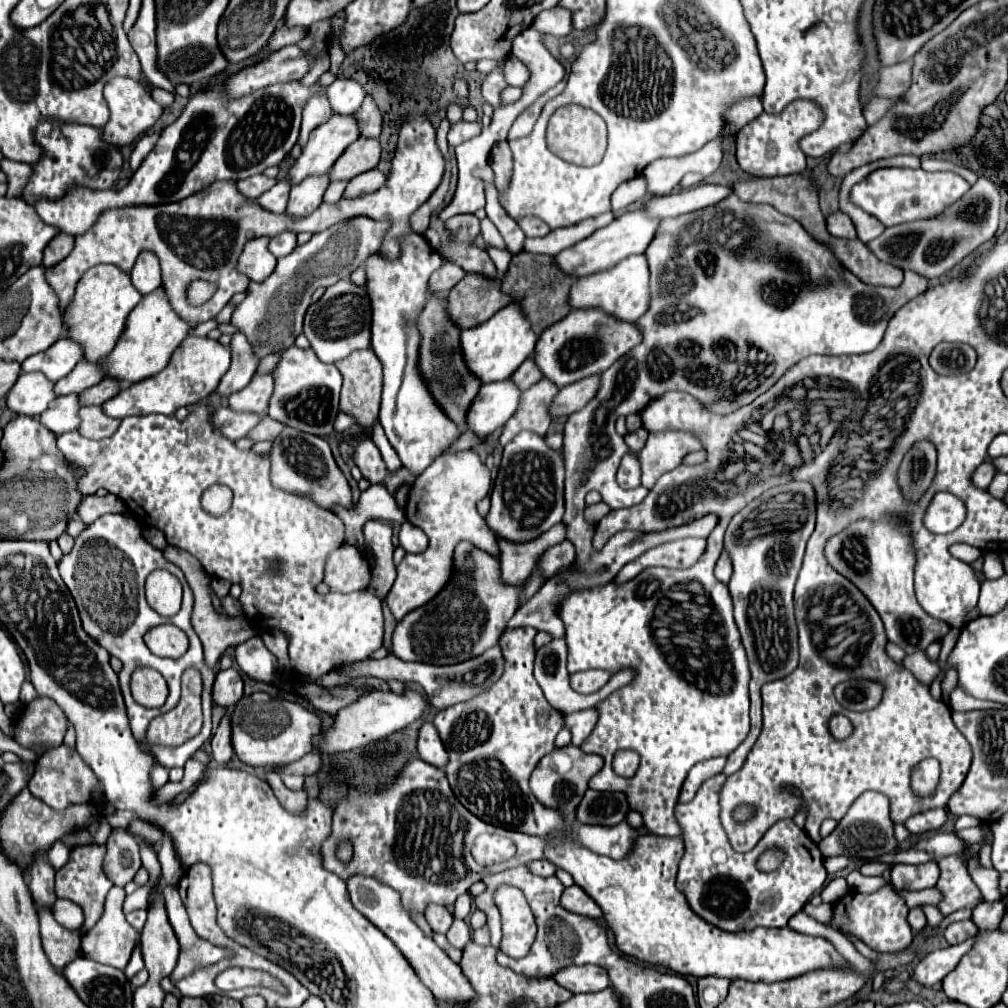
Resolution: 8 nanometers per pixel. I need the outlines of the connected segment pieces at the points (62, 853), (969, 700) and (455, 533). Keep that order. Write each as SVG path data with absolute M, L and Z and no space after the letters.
M60 840L52 846L52 850L48 850L48 862L52 864L54 870L60 870L68 862L68 858L70 858L70 850Z
M956 688L950 696L950 708L954 712L970 712L970 710L990 710L990 708L1000 708L1000 704L986 702L986 700L976 700L968 694L964 694L960 688Z
M472 450L444 454L416 478L408 496L406 516L414 526L424 530L430 544L422 554L406 554L398 564L398 578L386 596L386 604L396 620L402 620L410 610L432 600L432 596L440 592L440 586L448 582L448 574L452 572L452 550L458 542L468 540L498 556L496 538L476 510L476 504L488 496L490 486L490 470Z

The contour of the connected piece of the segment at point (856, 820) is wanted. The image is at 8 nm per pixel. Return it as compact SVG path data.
M864 792L848 810L848 814L838 822L834 832L818 844L824 856L852 856L872 860L882 854L898 852L898 842L894 838L894 824L890 820L890 800L882 792Z

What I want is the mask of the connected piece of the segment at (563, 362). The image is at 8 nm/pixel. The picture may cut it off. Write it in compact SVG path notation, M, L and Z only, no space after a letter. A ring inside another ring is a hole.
M578 308L540 336L534 354L536 362L540 362L540 370L544 370L544 376L562 388L586 376L602 374L640 342L642 330L638 324L622 322L600 308Z

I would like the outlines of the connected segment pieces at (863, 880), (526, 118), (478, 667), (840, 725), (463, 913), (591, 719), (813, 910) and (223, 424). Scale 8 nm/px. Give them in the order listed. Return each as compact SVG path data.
M859 870L852 871L847 877L846 881L850 888L856 889L857 892L872 893L886 885L887 882L880 876L868 877L862 875Z
M562 80L560 84L556 84L554 88L550 88L548 92L544 92L532 106L528 106L518 118L516 118L516 122L512 124L512 128L510 128L510 134L508 134L508 140L514 140L514 138L522 138L522 136L526 136L528 132L532 132L532 126L534 126L534 122L538 120L538 116L540 116L540 112L542 112L542 106L550 100L550 98L554 98L554 96L558 96L562 90L564 90L564 86L566 86L566 82Z
M500 642L492 648L488 648L484 654L474 656L466 662L460 664L452 664L452 666L434 666L434 664L422 664L422 662L404 662L396 656L386 656L382 660L364 660L353 663L338 670L333 670L318 678L315 682L322 687L335 687L346 681L361 676L374 676L382 678L382 680L402 680L402 682L418 682L424 688L425 694L428 694L428 700L434 708L444 710L452 704L464 702L468 698L474 698L476 694L488 690L488 686L492 686L504 672L504 656L502 656L502 646Z
M838 714L838 716L834 716L834 718L830 720L830 730L832 730L832 734L834 734L836 738L846 738L846 736L852 732L852 724L850 724L850 720L848 720L846 716Z
M462 894L462 896L456 900L456 904L454 904L454 916L460 918L460 920L468 918L468 916L470 916L470 906L472 906L470 894Z
M588 708L588 710L568 714L566 728L572 730L572 744L580 746L590 736L596 722L598 722L598 710L596 708Z
M820 904L820 906L804 906L804 912L808 912L812 918L816 918L818 922L822 922L822 924L826 924L826 920L830 920L832 916L832 906L828 906L828 904Z
M220 406L216 412L216 428L224 430L224 434L228 434L228 438L240 440L244 438L264 416L268 416L268 412L236 412L230 406Z

